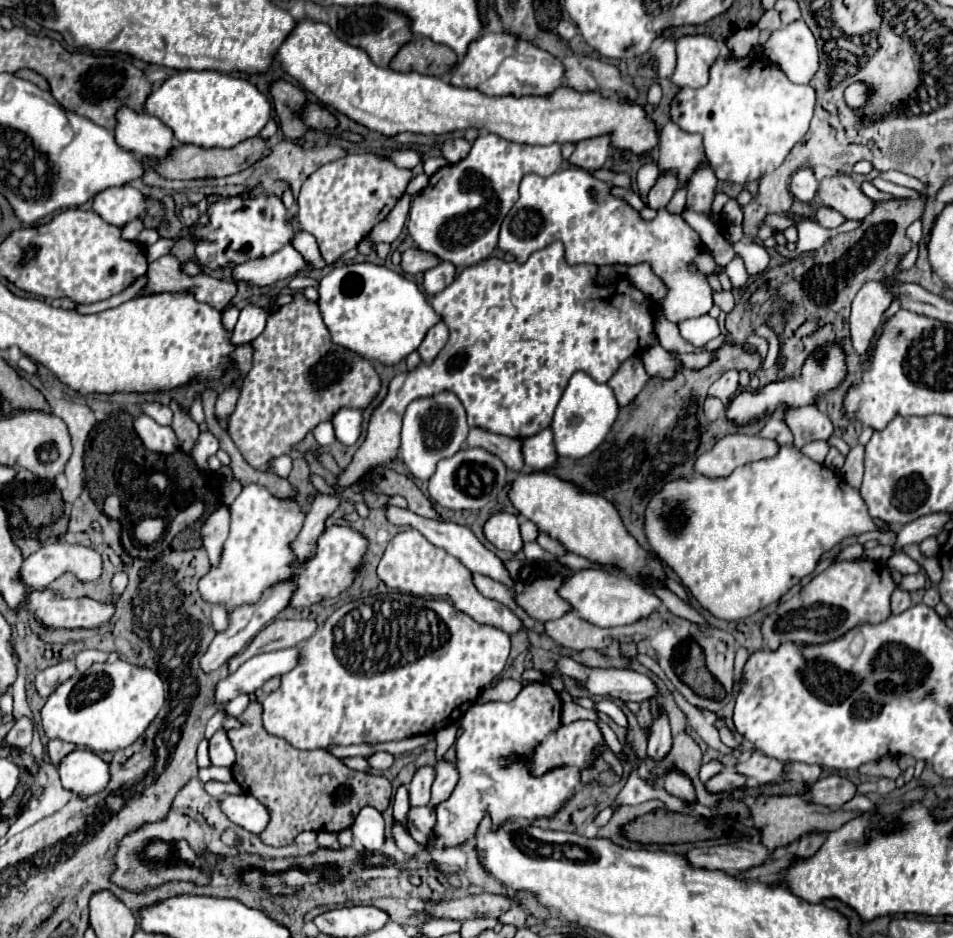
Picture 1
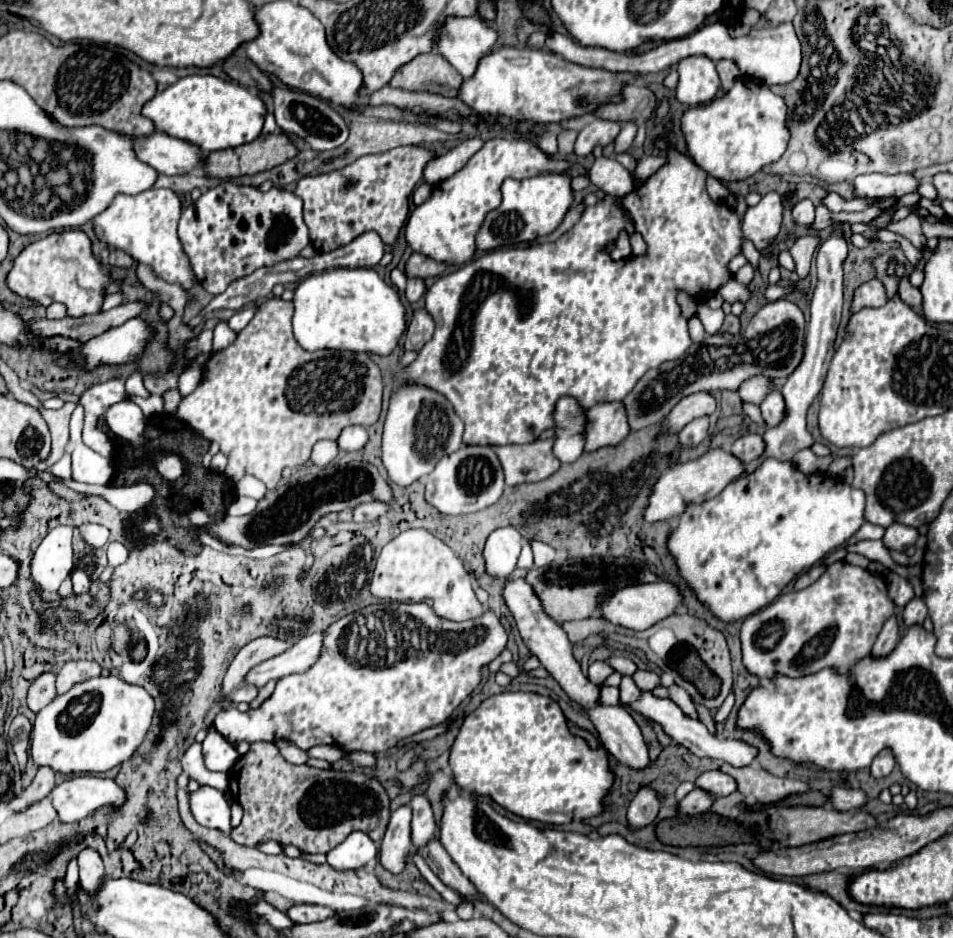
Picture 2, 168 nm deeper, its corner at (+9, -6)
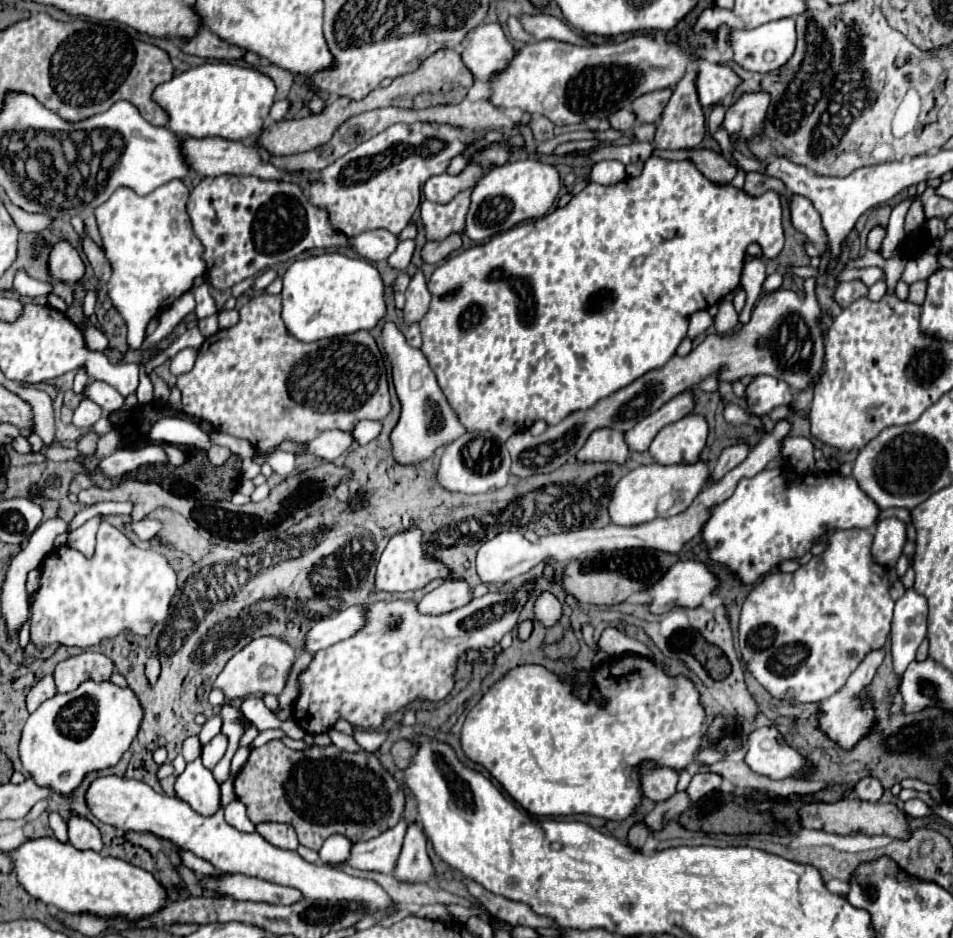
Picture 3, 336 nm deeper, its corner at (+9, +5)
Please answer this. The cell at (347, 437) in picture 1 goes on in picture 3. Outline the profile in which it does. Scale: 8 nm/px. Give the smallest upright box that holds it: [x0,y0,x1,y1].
[351,419,381,445]

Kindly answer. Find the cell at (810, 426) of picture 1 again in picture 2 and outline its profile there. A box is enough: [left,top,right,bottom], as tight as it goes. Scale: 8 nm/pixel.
[761,390,785,428]

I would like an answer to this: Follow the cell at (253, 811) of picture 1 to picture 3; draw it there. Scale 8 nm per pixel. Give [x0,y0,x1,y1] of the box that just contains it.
[175,759,219,817]

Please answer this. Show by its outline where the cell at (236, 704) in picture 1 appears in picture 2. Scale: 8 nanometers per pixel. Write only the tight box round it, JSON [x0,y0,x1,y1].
[203,726,239,772]

